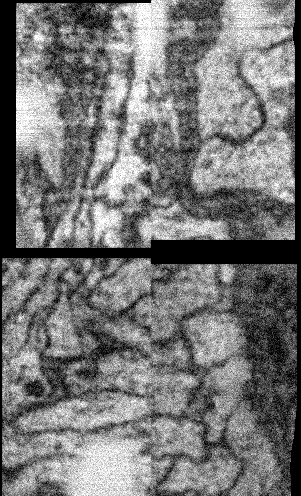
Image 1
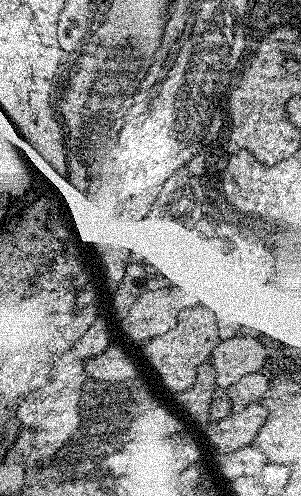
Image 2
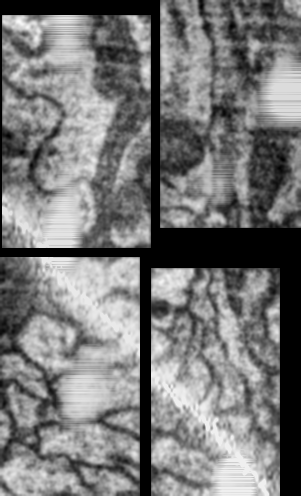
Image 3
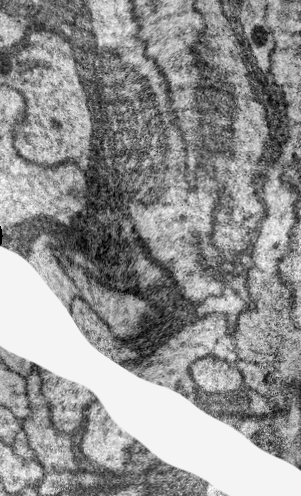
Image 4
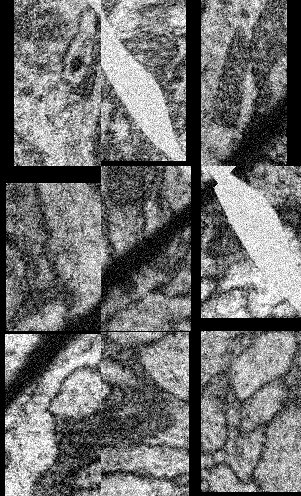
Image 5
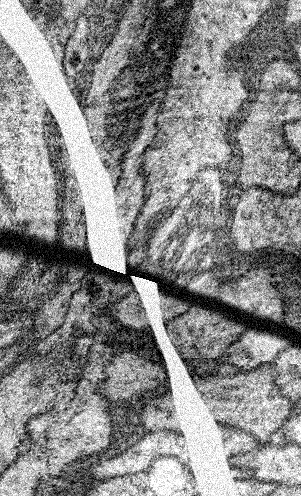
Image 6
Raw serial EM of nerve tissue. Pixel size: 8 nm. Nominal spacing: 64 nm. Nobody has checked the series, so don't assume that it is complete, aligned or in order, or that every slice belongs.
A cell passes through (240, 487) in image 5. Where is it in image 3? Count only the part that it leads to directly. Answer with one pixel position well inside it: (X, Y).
(94, 444)

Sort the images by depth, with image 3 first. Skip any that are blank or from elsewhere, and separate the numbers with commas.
3, 1, 6, 5, 2, 4

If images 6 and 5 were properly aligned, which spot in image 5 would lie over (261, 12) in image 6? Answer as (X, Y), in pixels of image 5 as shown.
(258, 6)

